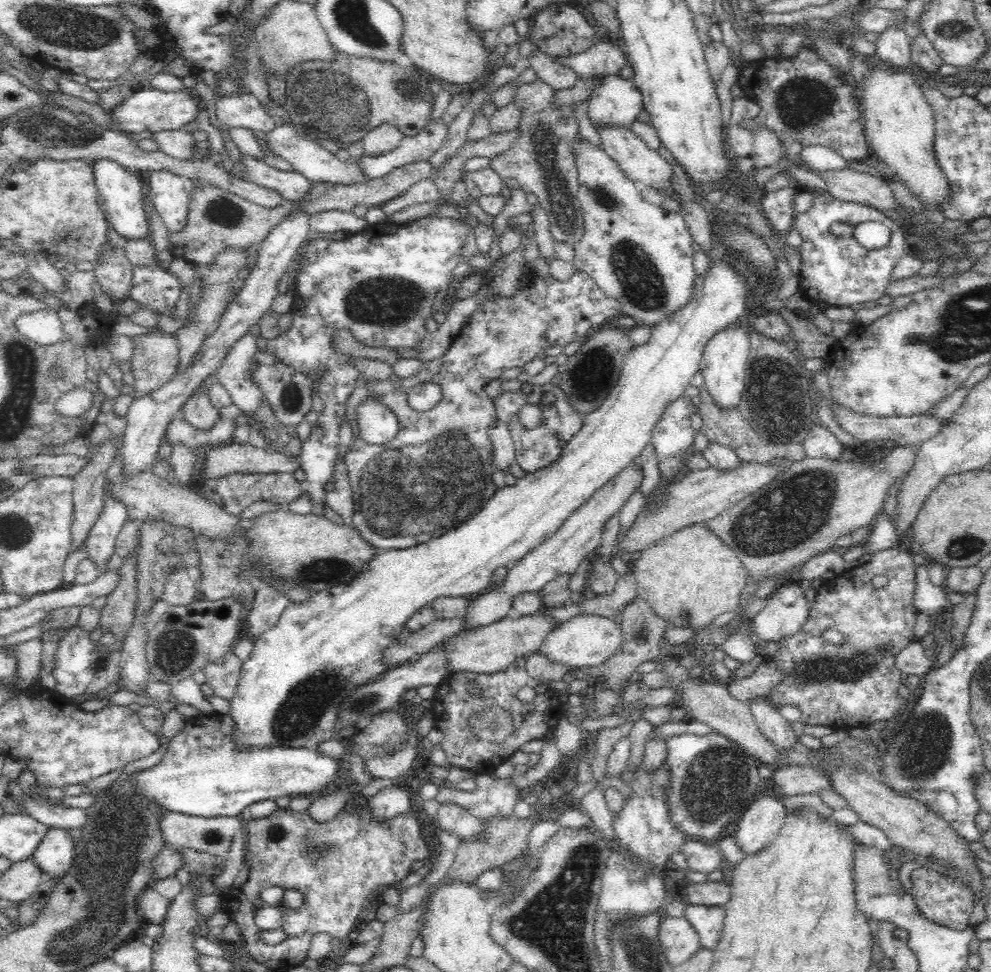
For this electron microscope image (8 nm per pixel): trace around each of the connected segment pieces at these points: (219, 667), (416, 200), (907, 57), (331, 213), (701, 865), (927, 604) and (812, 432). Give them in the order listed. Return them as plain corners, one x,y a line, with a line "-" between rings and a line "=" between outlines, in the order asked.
232,652
220,663
207,664
203,672
207,691
229,701
236,692
242,664
=
428,178
410,186
408,190
395,196
392,200
388,200
381,206
381,209
386,216
391,216
393,213
410,205
440,200
443,201
444,196
440,194
440,190
434,184
434,180
=
894,22
882,32
876,42
876,57
882,64
902,70
913,67
911,59
911,40
904,26
=
330,209
311,214
309,225
318,232
357,233
363,231
369,223
364,217
356,217
350,211
=
687,840
682,845
682,853
686,856
689,871
708,875
720,869
724,861
721,850
713,844
706,844
705,840
=
929,561
915,564
914,568
914,593
913,605
917,612
930,615
940,613
951,608
950,601
946,598
948,590
944,585
936,586
929,581
=
818,421
808,430
808,438
801,445
804,453
810,458
826,458
828,460
840,457
840,443
828,427

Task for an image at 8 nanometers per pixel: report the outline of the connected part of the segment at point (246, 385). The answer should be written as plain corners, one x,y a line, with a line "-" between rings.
248,332
240,340
237,340
226,358
221,362
215,376
218,377
217,382
224,385
233,404
243,415
260,423
258,427
262,429
267,446
270,447
270,441
266,435
266,425
256,417
260,402
263,402
265,397
251,380
249,373
252,358
257,351
256,340
258,337
258,335

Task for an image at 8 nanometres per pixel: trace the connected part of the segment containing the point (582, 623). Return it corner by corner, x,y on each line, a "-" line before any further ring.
582,612
552,628
535,652
543,654
549,660
564,664
569,669
584,669
606,662
620,648
622,641
623,634
618,620

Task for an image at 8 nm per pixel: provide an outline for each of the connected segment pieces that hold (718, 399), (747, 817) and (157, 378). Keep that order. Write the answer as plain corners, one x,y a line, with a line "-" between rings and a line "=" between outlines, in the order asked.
736,322
716,332
705,345
701,356
700,373
705,379
707,392
710,393
714,404
722,409
739,407
742,392
745,390
746,370
750,352
749,328
745,324
=
763,794
749,802
732,830
734,843
745,856
763,850
778,836
787,809
777,796
=
160,329
133,337
135,352
132,358
131,373
135,383
129,391
134,392
134,398
142,398
146,393
154,392
162,388
177,374
178,367
178,341
174,333
161,331

